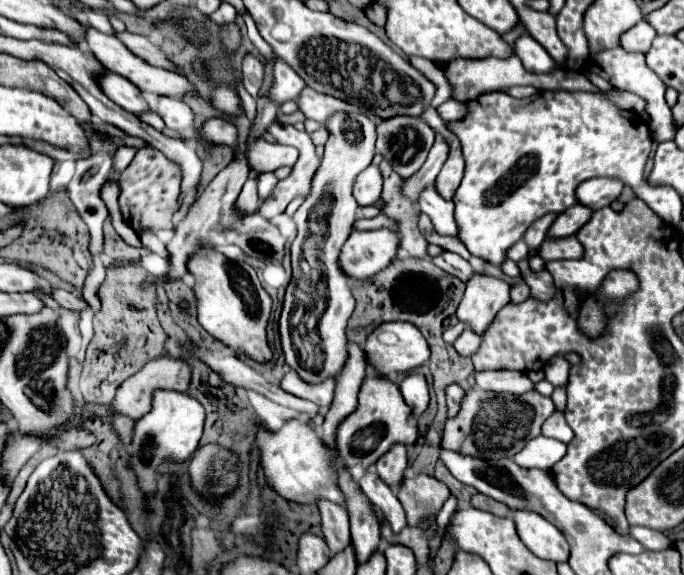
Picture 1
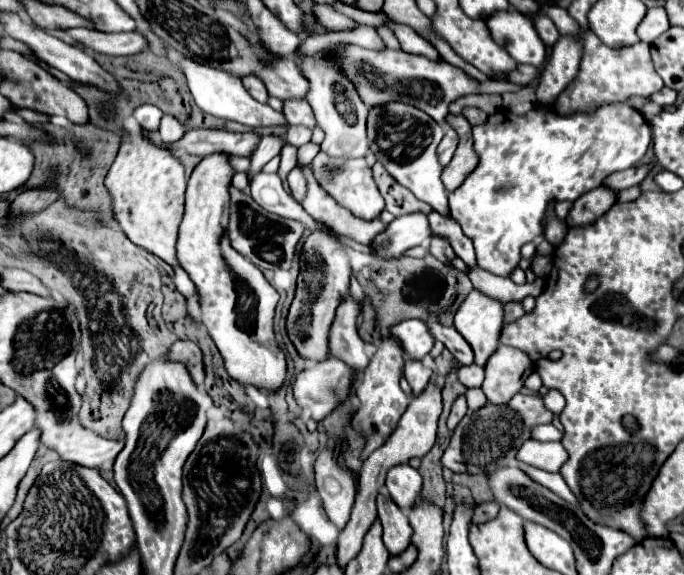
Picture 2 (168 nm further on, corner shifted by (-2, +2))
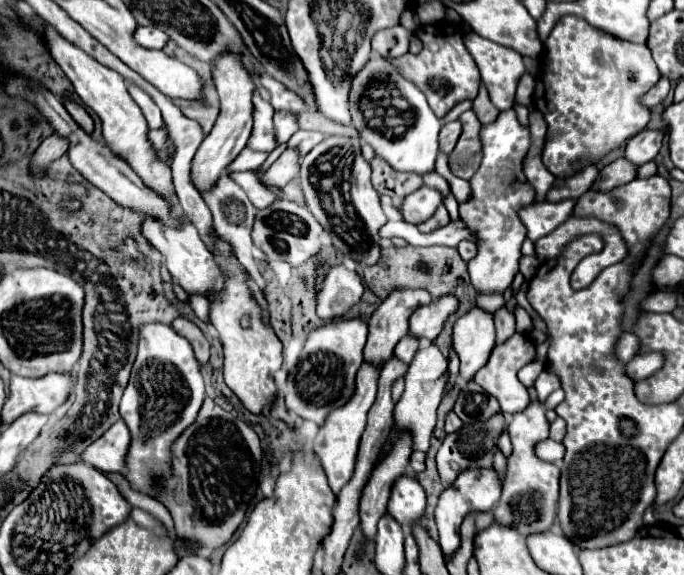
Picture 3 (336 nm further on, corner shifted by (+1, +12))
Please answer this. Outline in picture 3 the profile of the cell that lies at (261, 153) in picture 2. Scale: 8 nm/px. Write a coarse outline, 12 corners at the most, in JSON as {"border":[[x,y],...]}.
{"border":[[275,110],[277,140],[281,144],[299,130],[297,114]]}

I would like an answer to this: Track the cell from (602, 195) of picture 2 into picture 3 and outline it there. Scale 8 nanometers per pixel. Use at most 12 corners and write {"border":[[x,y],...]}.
{"border":[[617,158],[601,170],[593,188],[609,192],[637,178],[637,166]]}

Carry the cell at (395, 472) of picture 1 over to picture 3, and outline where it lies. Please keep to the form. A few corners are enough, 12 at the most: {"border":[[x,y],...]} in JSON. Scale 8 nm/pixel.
{"border":[[401,476],[387,504],[397,524],[409,528],[425,512],[425,492]]}

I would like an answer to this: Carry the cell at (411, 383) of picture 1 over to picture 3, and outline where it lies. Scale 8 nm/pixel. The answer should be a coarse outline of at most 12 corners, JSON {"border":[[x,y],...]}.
{"border":[[403,336],[395,356],[409,364],[419,348],[419,338]]}

